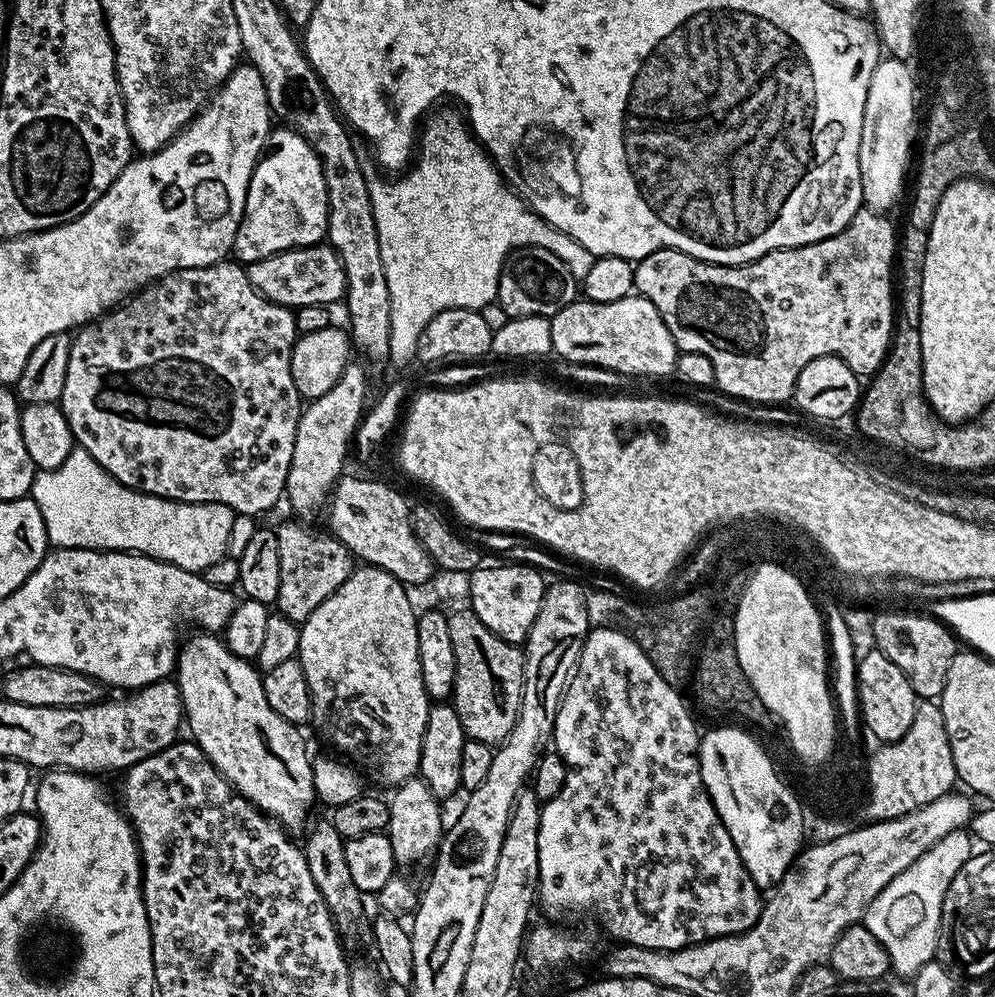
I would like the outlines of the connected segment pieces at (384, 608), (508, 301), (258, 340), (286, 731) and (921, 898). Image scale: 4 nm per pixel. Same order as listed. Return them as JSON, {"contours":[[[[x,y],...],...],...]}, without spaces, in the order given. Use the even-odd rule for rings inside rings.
{"contours":[[[[371,566],[357,567],[350,579],[342,582],[342,586],[338,586],[338,590],[334,594],[330,594],[330,598],[326,598],[326,602],[322,602],[322,606],[318,606],[318,610],[314,610],[314,614],[310,614],[310,618],[300,630],[298,659],[306,674],[306,682],[310,686],[312,695],[311,727],[316,727],[320,731],[321,738],[329,740],[337,748],[335,751],[341,757],[351,761],[367,779],[369,776],[376,784],[392,784],[391,786],[404,784],[419,773],[422,738],[426,730],[430,707],[430,701],[422,682],[422,666],[418,662],[418,626],[416,625],[418,612],[417,609],[412,609],[412,600],[408,597],[408,592],[409,589],[386,570]]],[[[518,248],[508,255],[508,261],[500,271],[496,300],[506,310],[508,317],[546,316],[553,317],[578,296],[578,282],[566,270],[562,258],[554,258],[550,250],[541,248]]],[[[225,258],[219,264],[207,264],[204,268],[180,268],[176,272],[167,272],[159,280],[152,281],[147,288],[141,288],[131,298],[124,301],[123,304],[115,307],[110,312],[104,313],[98,320],[83,325],[72,336],[72,346],[70,348],[70,362],[66,366],[66,386],[62,388],[62,394],[59,398],[60,409],[63,410],[68,425],[72,431],[75,443],[79,447],[85,448],[98,463],[102,465],[104,471],[108,472],[118,482],[122,482],[127,488],[133,488],[136,492],[145,492],[151,496],[161,496],[167,500],[176,500],[180,504],[221,504],[231,508],[233,512],[241,516],[250,516],[260,518],[263,512],[268,512],[276,503],[283,501],[288,487],[288,475],[290,474],[290,462],[294,458],[294,442],[296,441],[296,427],[300,421],[302,411],[302,397],[300,391],[294,386],[294,374],[290,370],[290,358],[292,357],[292,348],[296,345],[296,313],[293,309],[283,308],[281,304],[271,304],[266,297],[258,294],[250,282],[247,271],[239,263]]],[[[192,635],[196,636],[189,640],[187,637],[181,643],[174,669],[174,679],[180,687],[180,697],[184,703],[186,728],[187,731],[188,728],[192,731],[191,739],[206,754],[208,761],[220,771],[220,775],[226,777],[229,784],[254,807],[271,816],[289,833],[303,833],[309,823],[308,807],[316,800],[312,760],[308,756],[307,746],[304,745],[304,736],[300,733],[303,731],[297,725],[286,722],[286,718],[274,714],[274,710],[270,710],[261,673],[249,661],[230,651],[219,635]]],[[[967,831],[946,834],[934,847],[926,850],[918,862],[902,870],[902,874],[898,874],[872,899],[862,923],[888,951],[893,973],[912,978],[924,964],[933,963],[935,956],[932,955],[938,951],[936,939],[940,933],[942,902],[954,874],[958,874],[958,870],[962,870],[964,863],[973,856],[972,844],[973,837]]]]}

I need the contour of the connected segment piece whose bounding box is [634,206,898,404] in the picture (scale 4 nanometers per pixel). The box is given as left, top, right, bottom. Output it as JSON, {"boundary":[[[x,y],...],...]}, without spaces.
{"boundary":[[[864,206],[838,234],[797,248],[779,248],[748,264],[712,264],[708,260],[699,260],[690,254],[679,252],[676,248],[659,248],[657,252],[651,252],[650,255],[635,261],[635,291],[650,302],[654,302],[654,310],[662,314],[662,322],[666,322],[666,330],[670,330],[681,353],[693,352],[710,358],[716,375],[714,383],[716,388],[720,387],[728,396],[737,396],[740,400],[753,400],[756,404],[780,404],[783,400],[791,401],[796,391],[798,374],[802,374],[802,366],[806,366],[806,362],[814,362],[814,358],[839,356],[840,360],[846,362],[846,366],[850,366],[850,370],[854,370],[861,378],[871,377],[872,373],[880,369],[880,363],[888,352],[889,344],[892,343],[894,331],[894,261],[898,256],[898,228],[896,232],[895,226],[887,220],[888,218],[887,215]]]}

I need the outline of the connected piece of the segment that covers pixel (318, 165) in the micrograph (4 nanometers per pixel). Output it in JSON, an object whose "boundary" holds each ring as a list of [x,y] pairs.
{"boundary":[[[280,126],[275,129],[268,137],[268,143],[266,145],[266,151],[261,155],[260,160],[256,163],[256,169],[252,171],[252,177],[250,178],[250,186],[248,187],[248,193],[246,194],[246,206],[244,207],[244,213],[240,219],[240,225],[236,231],[236,237],[232,243],[231,255],[235,257],[241,265],[247,266],[258,262],[262,258],[267,256],[273,256],[279,252],[285,252],[291,248],[309,248],[311,244],[319,244],[327,237],[328,234],[328,191],[326,190],[326,178],[324,177],[324,167],[320,161],[320,155],[315,152],[310,146],[310,142],[306,142],[306,138],[302,138],[292,128],[287,126]]]}

